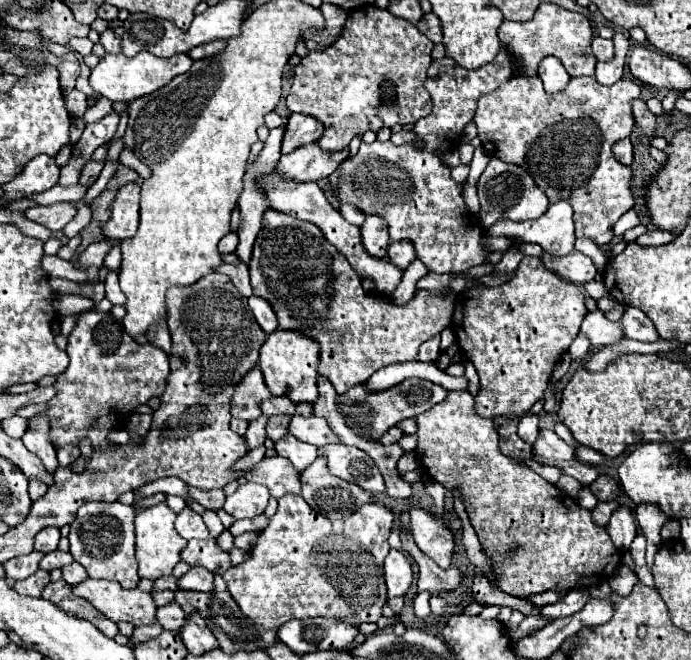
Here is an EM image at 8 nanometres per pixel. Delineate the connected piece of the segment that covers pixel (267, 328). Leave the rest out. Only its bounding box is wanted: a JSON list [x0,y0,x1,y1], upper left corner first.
[249,296,279,334]

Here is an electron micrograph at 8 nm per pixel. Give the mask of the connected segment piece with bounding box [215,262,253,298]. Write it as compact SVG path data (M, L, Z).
M239 262L239 264L221 264L221 266L217 266L217 270L215 272L221 272L221 274L227 274L233 282L235 282L235 288L243 294L243 296L251 296L253 292L251 292L251 284L249 284L249 270L247 270L247 266L243 264L243 262Z

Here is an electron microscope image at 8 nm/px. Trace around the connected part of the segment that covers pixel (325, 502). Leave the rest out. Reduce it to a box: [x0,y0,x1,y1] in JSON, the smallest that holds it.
[301,456,371,520]

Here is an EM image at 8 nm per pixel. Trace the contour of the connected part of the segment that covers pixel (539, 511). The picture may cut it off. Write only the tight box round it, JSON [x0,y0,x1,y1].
[415,390,621,598]

